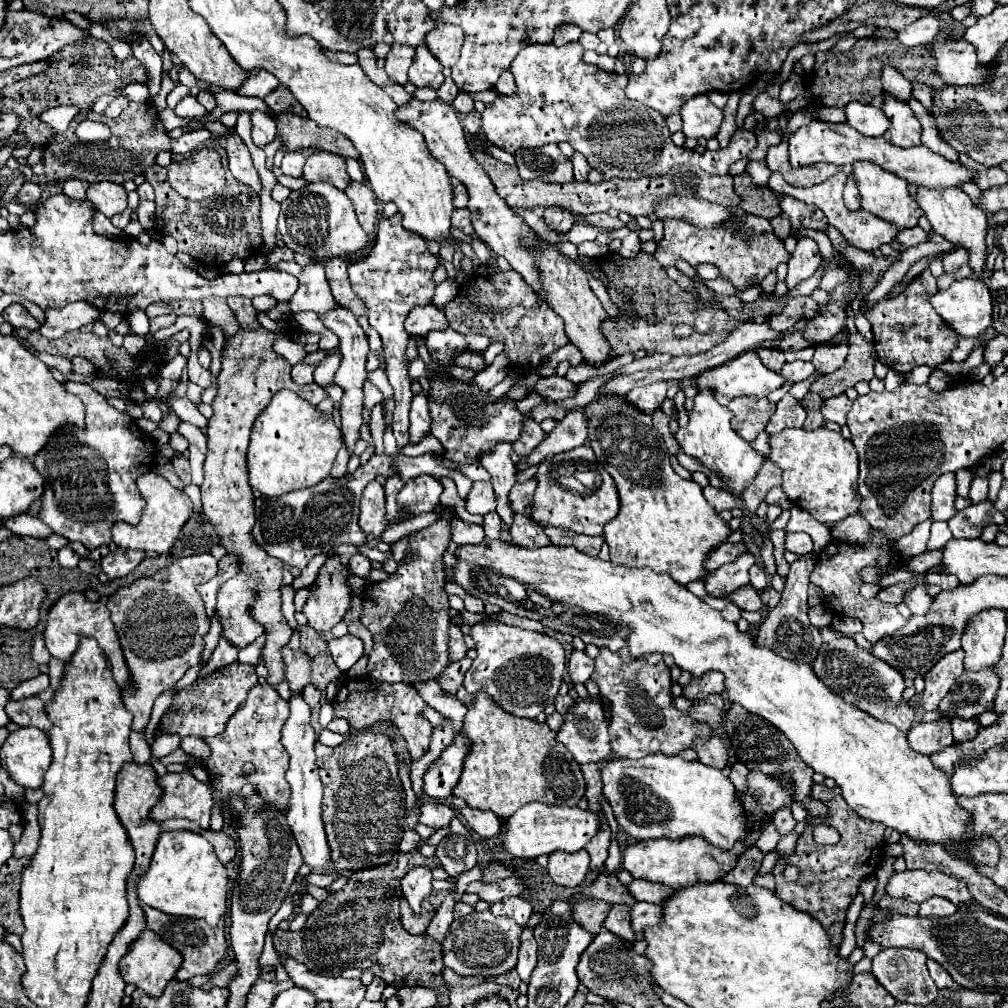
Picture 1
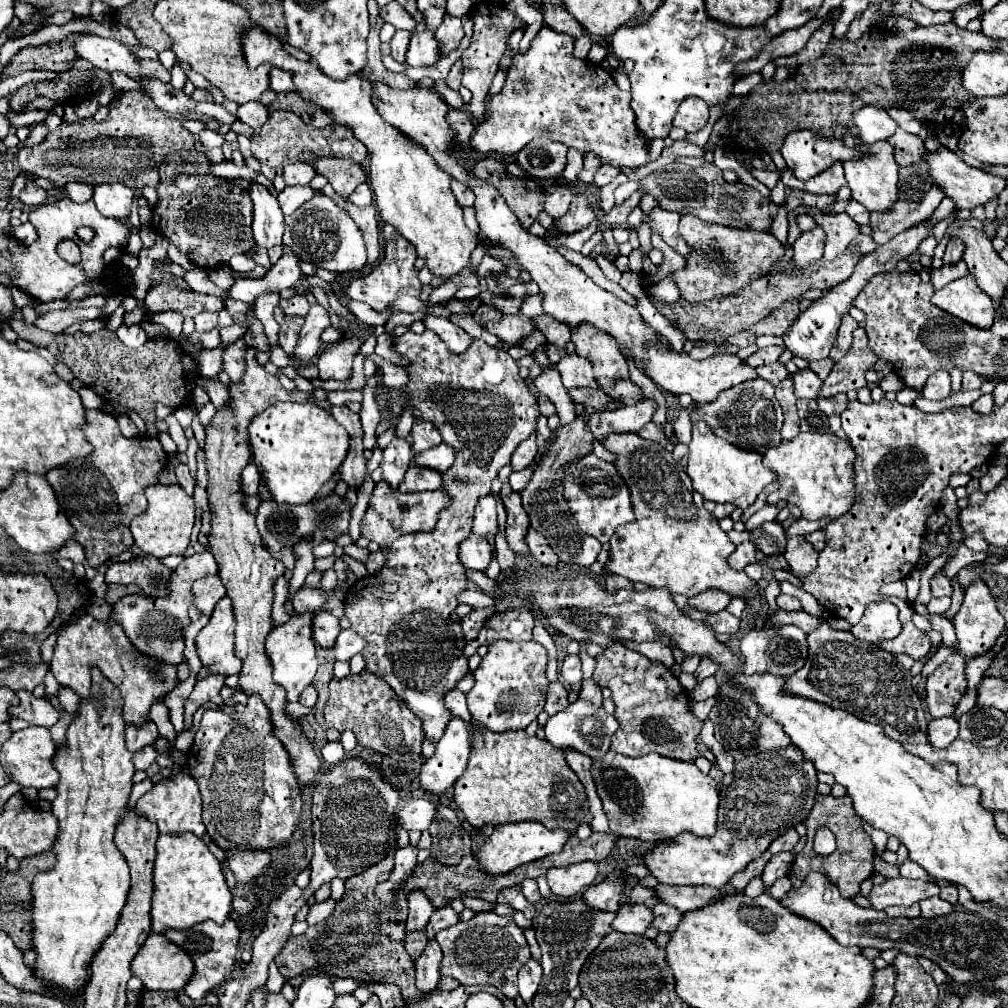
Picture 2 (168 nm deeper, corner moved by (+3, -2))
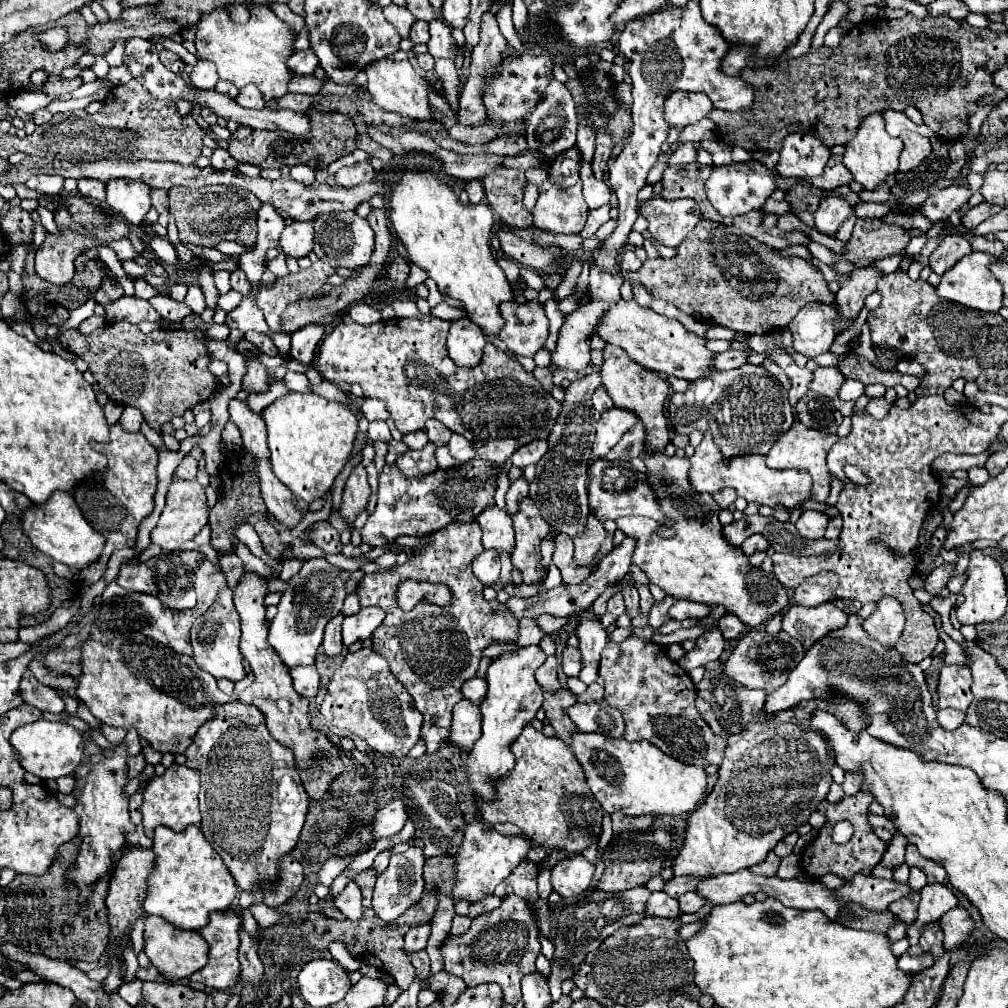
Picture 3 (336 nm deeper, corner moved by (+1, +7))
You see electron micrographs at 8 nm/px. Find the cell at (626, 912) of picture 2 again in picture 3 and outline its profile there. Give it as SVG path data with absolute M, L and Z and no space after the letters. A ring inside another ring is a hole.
M653 892L645 904L647 916L661 916L661 918L675 918L681 914L679 902L663 892Z

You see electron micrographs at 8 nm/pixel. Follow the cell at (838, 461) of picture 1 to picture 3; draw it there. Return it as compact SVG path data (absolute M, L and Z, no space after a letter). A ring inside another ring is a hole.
M795 422L787 434L783 434L773 450L767 454L767 466L769 468L777 468L777 470L783 470L783 468L795 468L799 472L809 472L811 478L813 478L813 488L811 488L811 500L813 502L825 502L829 498L829 492L831 492L831 474L827 470L827 450L839 440L837 434L823 434L819 430L813 430L813 428L807 428L805 424L801 422Z

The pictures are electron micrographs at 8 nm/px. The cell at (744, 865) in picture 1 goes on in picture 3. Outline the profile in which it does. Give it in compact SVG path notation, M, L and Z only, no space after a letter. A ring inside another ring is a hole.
M769 852L767 858L761 862L761 864L755 864L751 866L749 870L755 872L755 874L761 874L761 876L775 876L777 874L777 866L779 866L781 858L775 854L775 852Z

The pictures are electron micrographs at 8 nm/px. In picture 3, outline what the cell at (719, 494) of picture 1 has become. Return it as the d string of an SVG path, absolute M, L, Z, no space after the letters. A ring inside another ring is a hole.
M723 488L723 490L719 490L719 492L713 494L713 500L715 500L721 508L729 508L729 506L735 502L735 498L737 498L737 494L735 494L733 488Z

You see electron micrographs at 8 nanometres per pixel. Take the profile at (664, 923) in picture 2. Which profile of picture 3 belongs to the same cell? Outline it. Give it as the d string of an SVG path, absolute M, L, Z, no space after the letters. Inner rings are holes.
M687 892L687 894L683 894L683 896L679 898L679 908L681 908L681 912L685 912L685 914L695 914L695 912L699 912L703 904L705 904L705 902L703 902L701 898L697 898L693 892Z

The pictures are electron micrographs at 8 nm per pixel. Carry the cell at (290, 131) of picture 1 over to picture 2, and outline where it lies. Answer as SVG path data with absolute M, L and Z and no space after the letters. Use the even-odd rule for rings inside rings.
M273 111L269 115L265 127L261 127L261 131L251 137L251 153L259 163L269 165L277 171L281 171L281 167L285 167L287 163L315 161L319 157L339 157L351 159L355 163L361 163L367 157L365 145L353 135L349 135L349 139L339 139L339 135L331 135L329 131L315 131L301 123L299 117L291 111Z

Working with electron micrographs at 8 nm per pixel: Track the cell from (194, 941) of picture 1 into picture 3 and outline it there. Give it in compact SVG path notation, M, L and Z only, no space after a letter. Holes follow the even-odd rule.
M233 908L211 914L209 924L199 930L199 934L209 944L209 962L205 968L201 968L199 972L189 976L191 982L199 982L207 988L217 988L217 990L225 990L237 982L237 978L239 978L239 930L241 930L239 920L241 918Z

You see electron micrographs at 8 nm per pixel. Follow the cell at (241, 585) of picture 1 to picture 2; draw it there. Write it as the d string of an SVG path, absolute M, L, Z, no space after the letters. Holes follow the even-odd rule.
M223 597L209 619L209 623L197 633L195 645L203 667L209 667L213 675L235 675L241 671L241 661L233 653L235 615L231 599Z

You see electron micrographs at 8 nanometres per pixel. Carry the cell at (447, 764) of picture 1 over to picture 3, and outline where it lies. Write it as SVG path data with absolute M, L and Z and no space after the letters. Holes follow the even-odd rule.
M465 698L453 708L453 722L451 722L451 734L447 742L451 746L457 746L461 750L471 750L475 740L481 734L481 718L479 718L479 706L471 706Z

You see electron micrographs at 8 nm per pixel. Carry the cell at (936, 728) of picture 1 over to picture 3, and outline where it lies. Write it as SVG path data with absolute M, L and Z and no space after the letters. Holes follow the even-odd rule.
M945 708L945 710L939 710L939 712L937 712L937 720L939 720L939 724L943 726L943 730L951 732L951 730L957 730L957 728L965 722L965 712Z

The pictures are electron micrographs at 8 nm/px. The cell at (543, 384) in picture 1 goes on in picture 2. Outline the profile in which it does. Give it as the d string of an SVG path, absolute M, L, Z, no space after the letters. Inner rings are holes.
M583 387L583 389L573 389L573 391L569 391L569 395L571 395L571 399L573 399L575 403L589 405L589 407L593 407L595 411L603 411L605 405L609 403L609 397L607 397L601 389L587 389L587 387Z

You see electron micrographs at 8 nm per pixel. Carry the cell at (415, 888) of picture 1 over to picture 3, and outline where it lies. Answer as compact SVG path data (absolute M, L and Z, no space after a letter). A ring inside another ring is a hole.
M421 922L409 928L409 932L405 934L405 950L413 952L413 950L421 950L427 946L427 938L431 934L431 924L429 922Z

